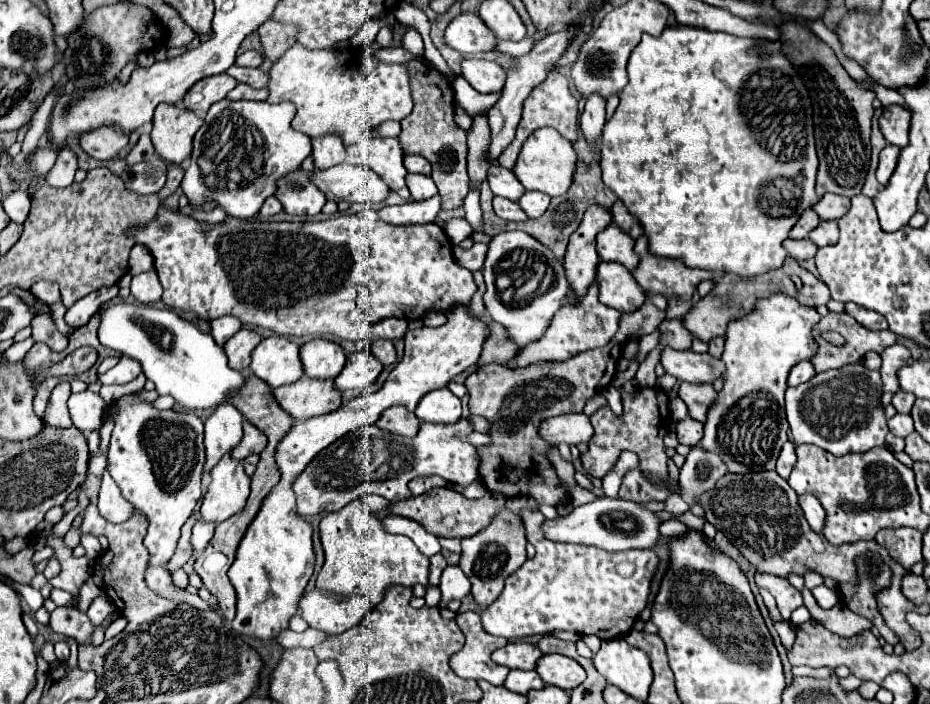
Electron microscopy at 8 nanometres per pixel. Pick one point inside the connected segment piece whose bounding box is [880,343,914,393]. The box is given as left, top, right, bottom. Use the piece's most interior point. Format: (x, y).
(896, 356)

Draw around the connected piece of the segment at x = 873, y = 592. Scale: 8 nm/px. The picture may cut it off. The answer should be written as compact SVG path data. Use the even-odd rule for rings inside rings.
M872 554L870 557L872 561L880 569L875 578L869 575L868 563L862 557L857 557L855 562L857 566L858 581L856 583L838 583L836 589L838 589L838 597L840 597L840 603L846 605L850 611L866 617L874 623L873 625L879 629L880 635L884 635L884 641L890 643L890 645L896 645L898 643L898 637L894 631L888 629L888 625L884 623L880 611L878 611L878 605L876 605L876 595L884 589L888 589L890 585L890 577L892 577L892 571L889 567L881 562L878 554Z

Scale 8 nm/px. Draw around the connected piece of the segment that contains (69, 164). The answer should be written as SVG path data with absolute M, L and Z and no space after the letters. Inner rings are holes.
M62 149L62 151L58 153L58 159L56 159L54 167L52 167L50 173L46 175L46 183L48 183L50 187L64 189L64 187L72 185L76 169L78 169L78 167L76 167L76 155L74 155L74 151Z

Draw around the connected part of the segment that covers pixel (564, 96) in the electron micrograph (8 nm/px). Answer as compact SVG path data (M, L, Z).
M556 71L556 73L550 73L548 79L544 83L540 83L540 87L536 87L530 97L522 103L522 119L518 123L518 129L516 129L516 137L514 141L502 151L502 155L498 157L500 165L506 167L506 169L512 169L516 165L516 159L518 159L518 153L524 145L524 141L532 135L532 131L540 129L540 127L552 127L556 129L562 137L566 137L568 141L576 141L578 139L578 101L576 97L570 93L570 87L568 87L568 79Z

